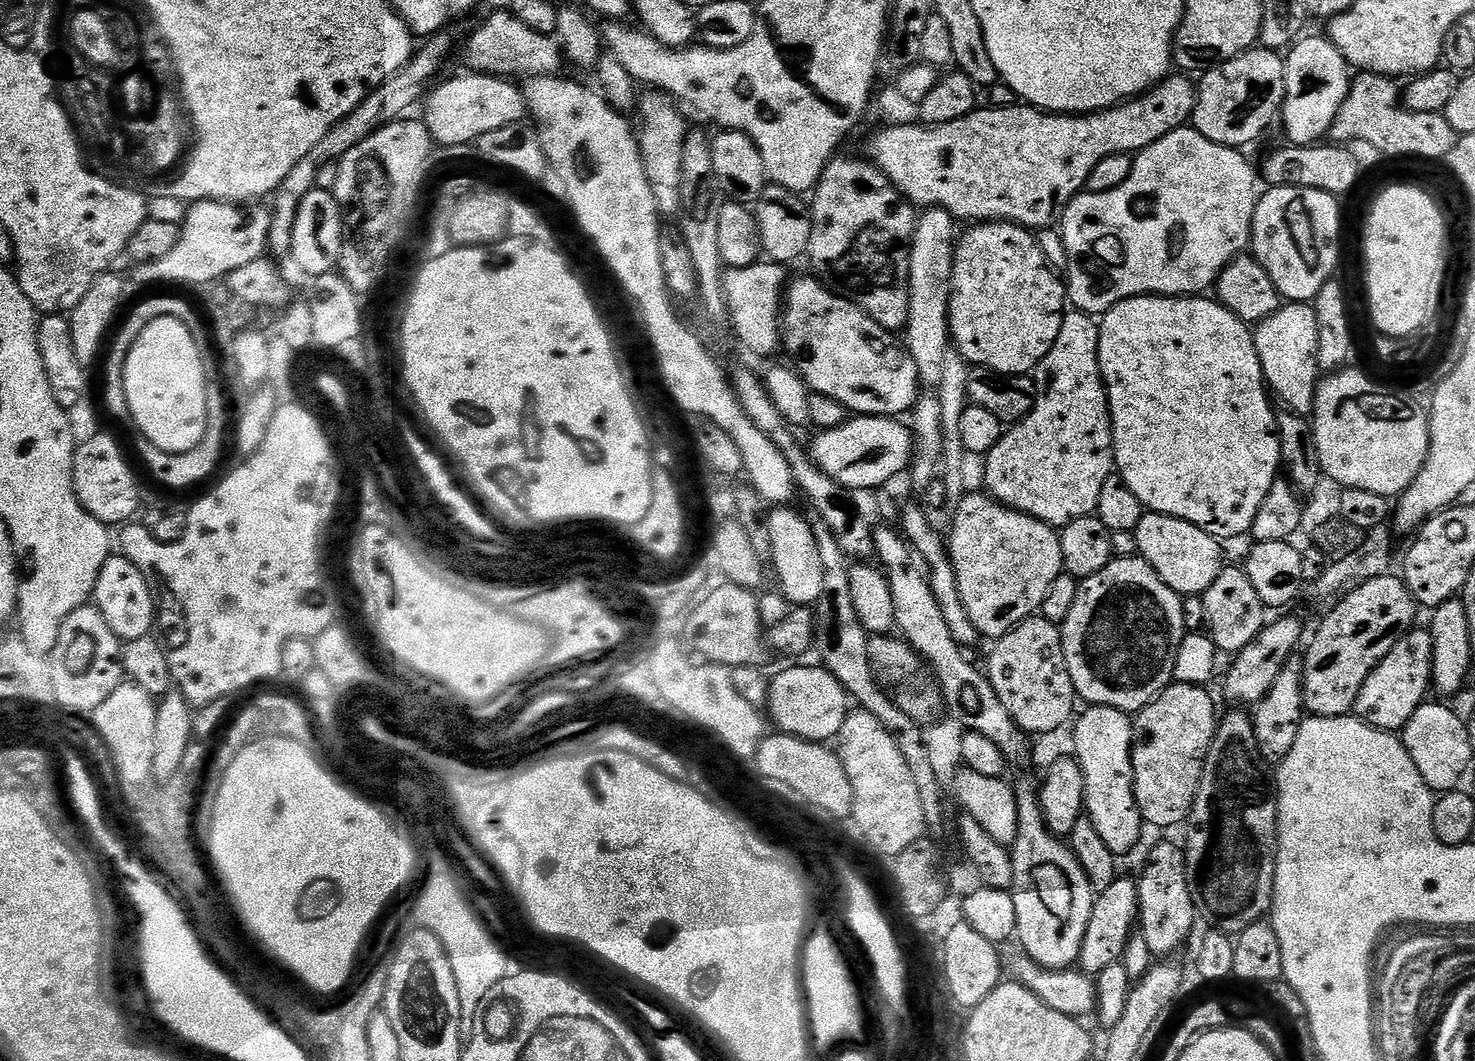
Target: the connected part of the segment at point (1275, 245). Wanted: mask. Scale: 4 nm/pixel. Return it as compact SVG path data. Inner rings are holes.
M1272 186L1269 192L1259 197L1254 210L1252 238L1250 241L1251 255L1270 274L1270 282L1280 291L1285 301L1306 304L1315 301L1318 290L1326 286L1328 280L1337 275L1336 267L1340 264L1340 204L1337 197L1329 192L1313 188L1290 188Z

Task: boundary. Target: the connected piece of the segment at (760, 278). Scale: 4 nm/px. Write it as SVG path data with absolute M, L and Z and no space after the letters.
M757 262L745 268L728 268L724 273L724 288L726 306L729 308L730 328L736 331L736 336L756 356L772 356L782 348L782 297L786 291L784 280L785 265L771 262Z

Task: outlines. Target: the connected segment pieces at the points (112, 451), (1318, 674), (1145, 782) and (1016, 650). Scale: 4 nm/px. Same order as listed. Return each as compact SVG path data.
M99 434L90 442L79 445L74 458L72 481L76 497L94 518L109 526L123 526L133 519L140 508L140 484L120 449L120 444L112 436Z
M1385 574L1358 586L1320 624L1312 636L1304 662L1304 707L1314 716L1347 716L1356 707L1356 699L1368 675L1382 658L1417 623L1418 605L1399 575Z
M1198 684L1168 685L1156 699L1135 713L1132 725L1134 794L1145 825L1176 828L1187 821L1204 773L1204 760L1212 745L1218 711L1207 687Z
M1033 614L993 644L996 645L988 656L986 675L998 698L1002 698L1002 706L1010 710L1010 718L1014 718L1021 730L1037 737L1044 736L1047 732L1058 731L1068 719L1068 723L1073 719L1078 697L1070 670L1066 670L1066 658L1057 625L1039 614Z

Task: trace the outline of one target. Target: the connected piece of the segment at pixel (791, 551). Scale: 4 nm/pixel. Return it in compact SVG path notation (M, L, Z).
M776 506L768 513L773 558L771 567L776 567L780 579L779 591L792 606L812 606L822 594L822 558L818 558L818 542L810 530L807 519L799 516L792 506Z

